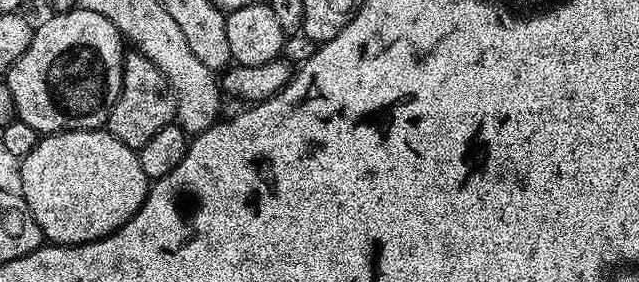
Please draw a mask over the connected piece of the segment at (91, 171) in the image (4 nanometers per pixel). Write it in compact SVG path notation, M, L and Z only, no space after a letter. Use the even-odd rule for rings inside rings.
M106 129L43 135L20 163L18 190L44 236L55 245L92 243L119 231L137 213L149 190L136 148L117 141Z

